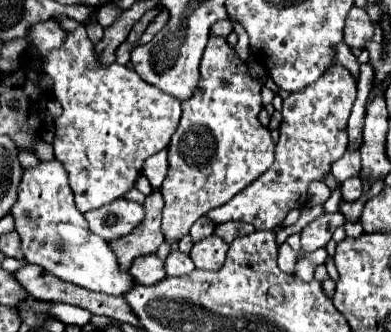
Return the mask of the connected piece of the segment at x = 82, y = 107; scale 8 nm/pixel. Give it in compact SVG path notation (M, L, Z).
M83 25L67 35L67 41L61 49L55 49L47 55L45 65L47 75L53 79L53 95L63 105L63 115L55 121L55 157L69 173L69 185L75 193L77 209L81 213L87 213L123 197L141 175L143 161L169 145L175 129L179 127L181 103L161 89L145 83L135 71L127 69L125 65L103 65Z

